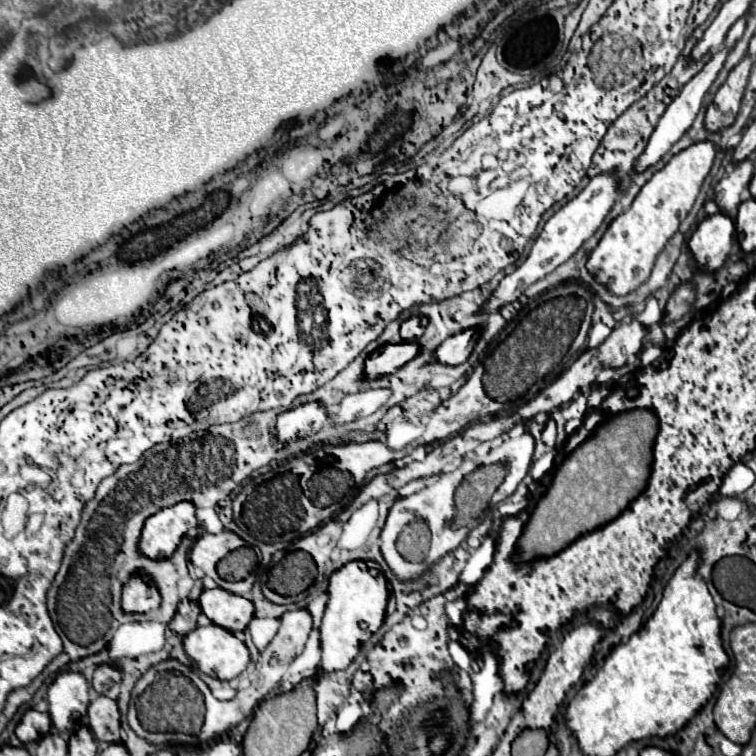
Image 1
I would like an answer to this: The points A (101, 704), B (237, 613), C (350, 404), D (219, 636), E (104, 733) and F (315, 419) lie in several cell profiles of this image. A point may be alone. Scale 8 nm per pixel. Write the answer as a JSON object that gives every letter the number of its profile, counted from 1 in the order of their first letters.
{"A":1,"B":2,"C":3,"D":4,"E":1,"F":5}

